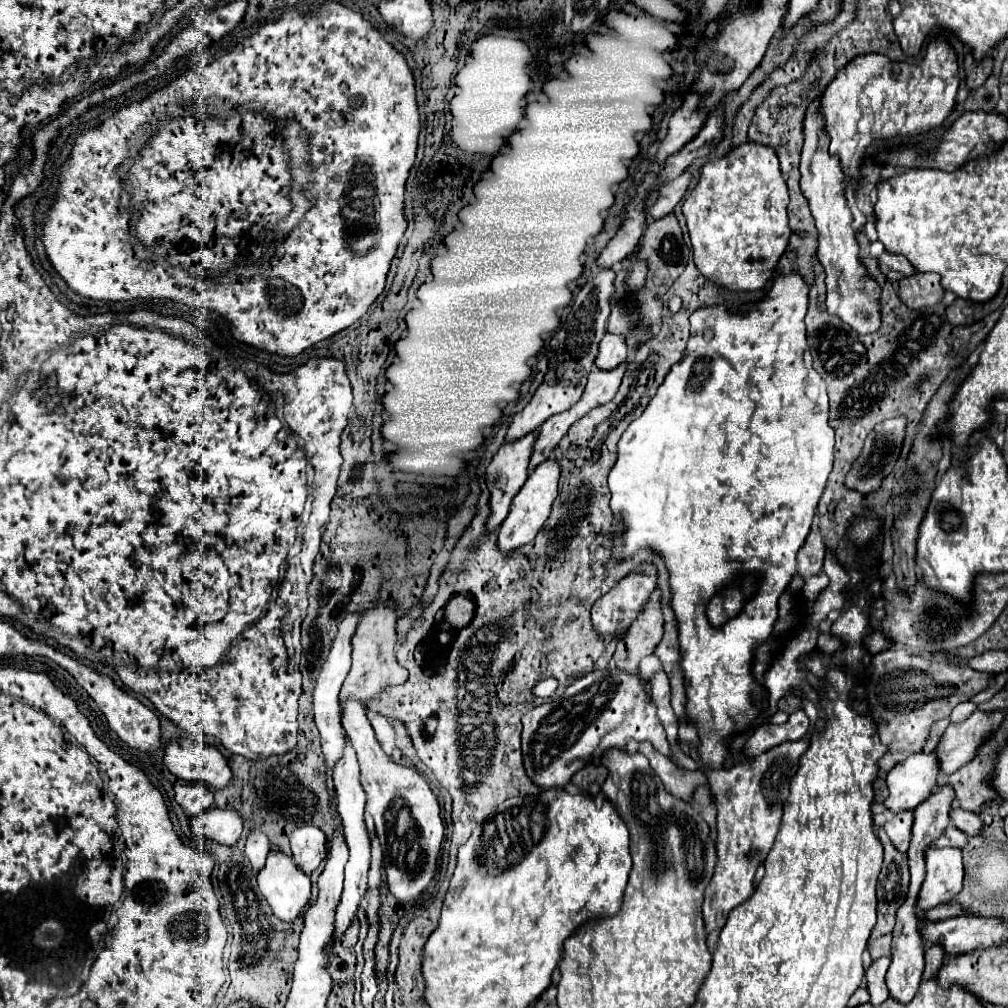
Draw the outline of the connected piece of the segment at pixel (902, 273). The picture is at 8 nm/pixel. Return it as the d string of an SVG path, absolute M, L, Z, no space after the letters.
M887 251L879 255L879 269L891 283L899 281L901 277L909 277L909 275L915 273L913 265L905 257L893 255L893 253L887 253Z

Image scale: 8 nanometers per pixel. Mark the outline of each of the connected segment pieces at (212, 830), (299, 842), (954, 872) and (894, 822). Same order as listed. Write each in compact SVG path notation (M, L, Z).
M209 807L205 813L197 815L197 819L191 821L193 831L213 839L221 845L235 845L243 831L243 819L237 815L237 811Z
M301 825L301 827L293 829L289 841L291 841L293 859L295 859L297 867L303 873L311 875L325 861L327 837L325 837L325 833L319 827Z
M929 847L925 851L925 879L919 891L917 907L927 911L931 907L949 903L963 885L963 861L957 847Z
M913 811L897 813L885 823L885 833L889 835L895 849L901 853L907 853L909 839L911 839L911 827L913 827Z

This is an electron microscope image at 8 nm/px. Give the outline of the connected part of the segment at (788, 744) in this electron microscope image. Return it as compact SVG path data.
M809 733L797 741L785 741L757 757L749 757L749 761L741 761L731 769L709 769L707 779L709 779L709 787L717 807L717 857L719 857L715 875L703 895L703 917L709 933L713 929L721 929L729 913L753 895L755 871L761 863L761 855L767 855L775 843L775 837L781 825L783 805L789 797L789 781L793 779L793 773L797 773L797 761L801 759L801 753L805 753L807 747L809 747Z

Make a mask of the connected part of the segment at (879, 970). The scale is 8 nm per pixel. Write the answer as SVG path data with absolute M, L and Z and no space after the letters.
M879 957L871 961L871 965L865 969L865 981L867 981L871 1005L879 1005L889 997L889 989L885 985L885 973L889 963L891 963L891 957Z

